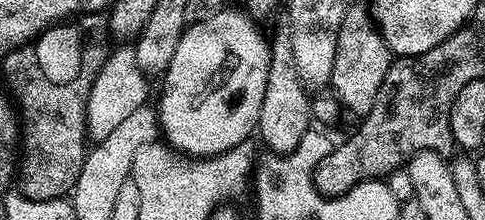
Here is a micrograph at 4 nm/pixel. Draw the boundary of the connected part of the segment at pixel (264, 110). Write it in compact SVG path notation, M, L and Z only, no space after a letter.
M283 28L275 34L275 39L270 39L271 55L269 56L269 80L265 80L265 97L261 100L261 112L259 113L259 125L257 127L258 137L263 137L263 142L268 146L272 155L288 154L301 144L301 136L305 136L307 131L312 129L312 99L309 91L303 85L301 76L297 76L297 60L293 56L293 44L291 43L290 29Z

